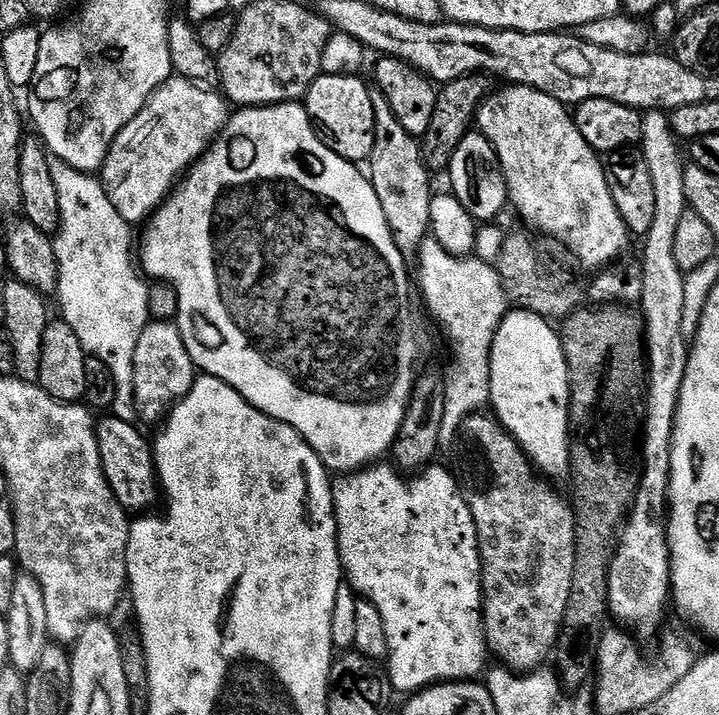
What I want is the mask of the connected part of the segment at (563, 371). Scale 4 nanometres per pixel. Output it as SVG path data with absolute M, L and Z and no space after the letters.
M523 310L515 314L517 322L520 323L516 328L516 344L498 342L492 347L490 408L500 425L520 443L521 450L545 477L553 478L552 476L560 476L563 472L565 475L570 468L570 451L568 452L569 380L567 360L560 341L561 333L555 327L552 329L548 325L551 323L543 316Z

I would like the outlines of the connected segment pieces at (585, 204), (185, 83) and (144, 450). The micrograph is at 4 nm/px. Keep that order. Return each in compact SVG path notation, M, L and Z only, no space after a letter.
M504 86L495 96L489 95L476 110L475 127L494 146L504 171L511 207L532 228L544 236L561 240L584 268L603 270L628 252L630 233L622 222L610 194L604 173L605 161L588 145L578 130L573 113L550 94L525 86Z
M173 75L168 78L167 82L163 83L162 86L154 92L154 94L147 100L146 106L143 107L143 110L139 112L127 124L126 127L122 129L114 138L108 156L105 159L103 166L100 170L100 178L104 187L108 191L108 196L111 198L112 203L114 203L114 208L118 210L124 221L126 221L130 226L136 226L136 223L143 223L148 217L149 214L154 212L156 208L162 204L166 198L166 195L169 195L172 189L175 187L177 180L183 175L193 164L200 159L201 156L207 151L209 144L213 143L216 137L219 136L221 129L224 128L225 124L228 121L230 115L230 106L229 103L225 100L225 97L221 93L214 93L210 91L210 88L202 87L194 83L192 80L184 79L181 76Z
M100 418L96 425L99 457L102 458L103 473L108 476L112 493L124 510L130 514L140 514L156 498L159 499L159 480L156 478L155 455L151 443L128 422L116 418Z

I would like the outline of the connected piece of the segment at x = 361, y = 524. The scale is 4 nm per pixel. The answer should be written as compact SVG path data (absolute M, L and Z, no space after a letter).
M376 462L332 480L343 575L356 596L371 601L382 616L388 643L386 675L393 689L411 694L429 684L475 681L479 677L476 675L485 671L484 663L490 660L490 645L484 635L480 543L470 506L466 506L466 498L460 493L460 481L453 473L451 476L446 469L435 466L403 480L404 476L391 463L384 463L388 462Z

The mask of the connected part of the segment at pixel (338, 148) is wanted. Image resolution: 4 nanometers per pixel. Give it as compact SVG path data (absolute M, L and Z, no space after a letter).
M317 76L316 81L308 87L306 107L312 127L327 148L334 150L342 158L353 162L367 161L374 150L375 114L372 101L373 89L355 76Z

